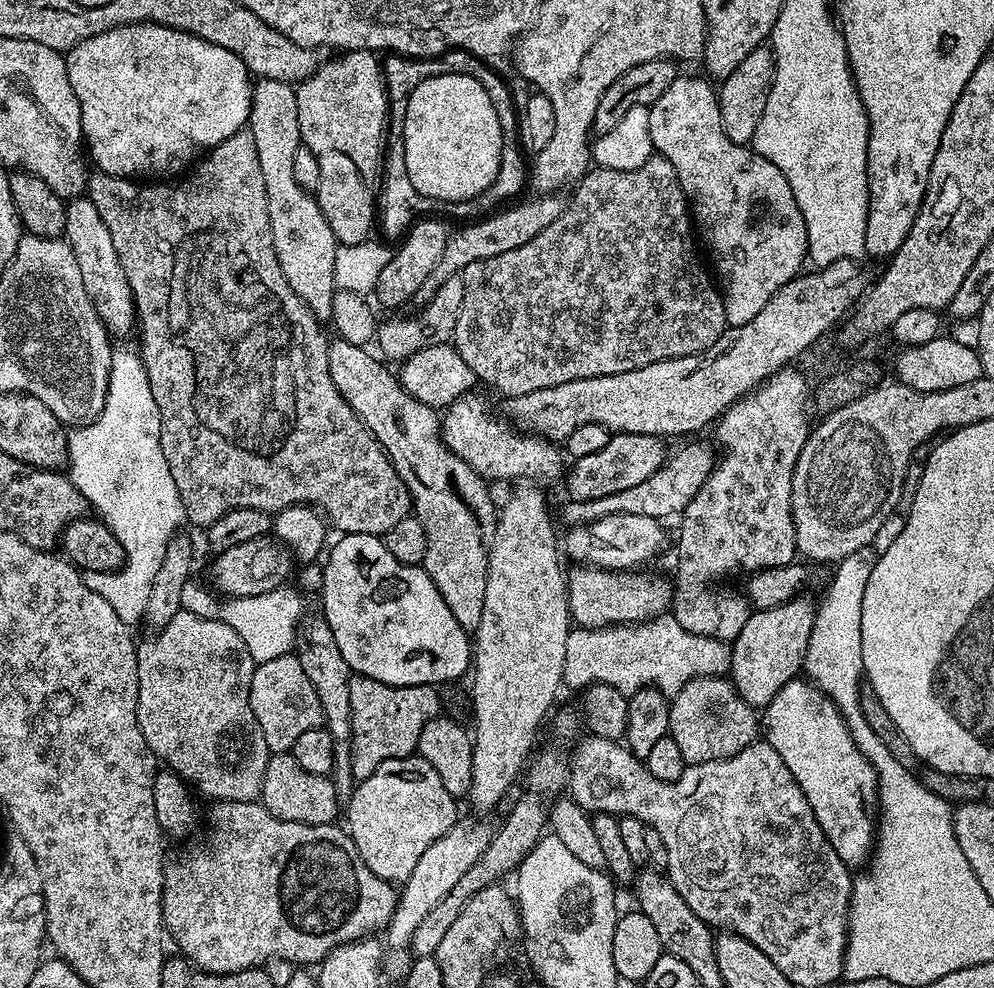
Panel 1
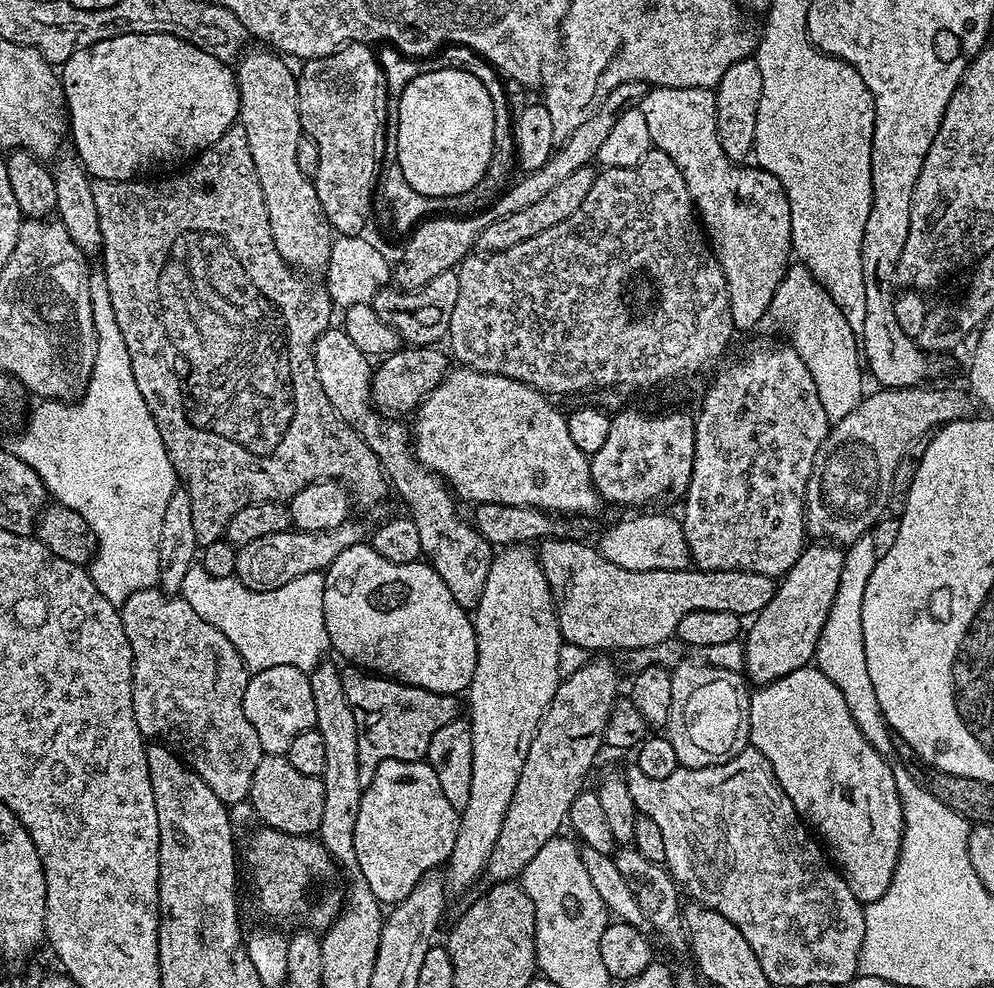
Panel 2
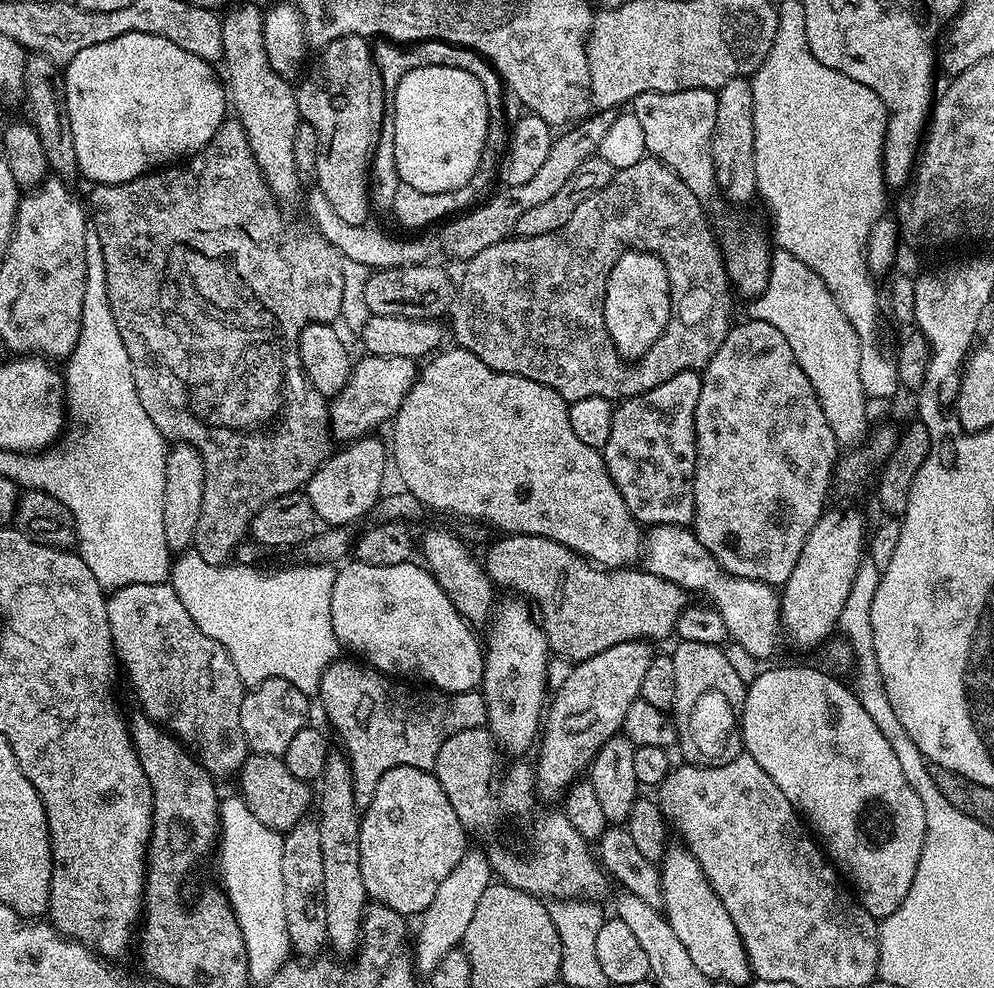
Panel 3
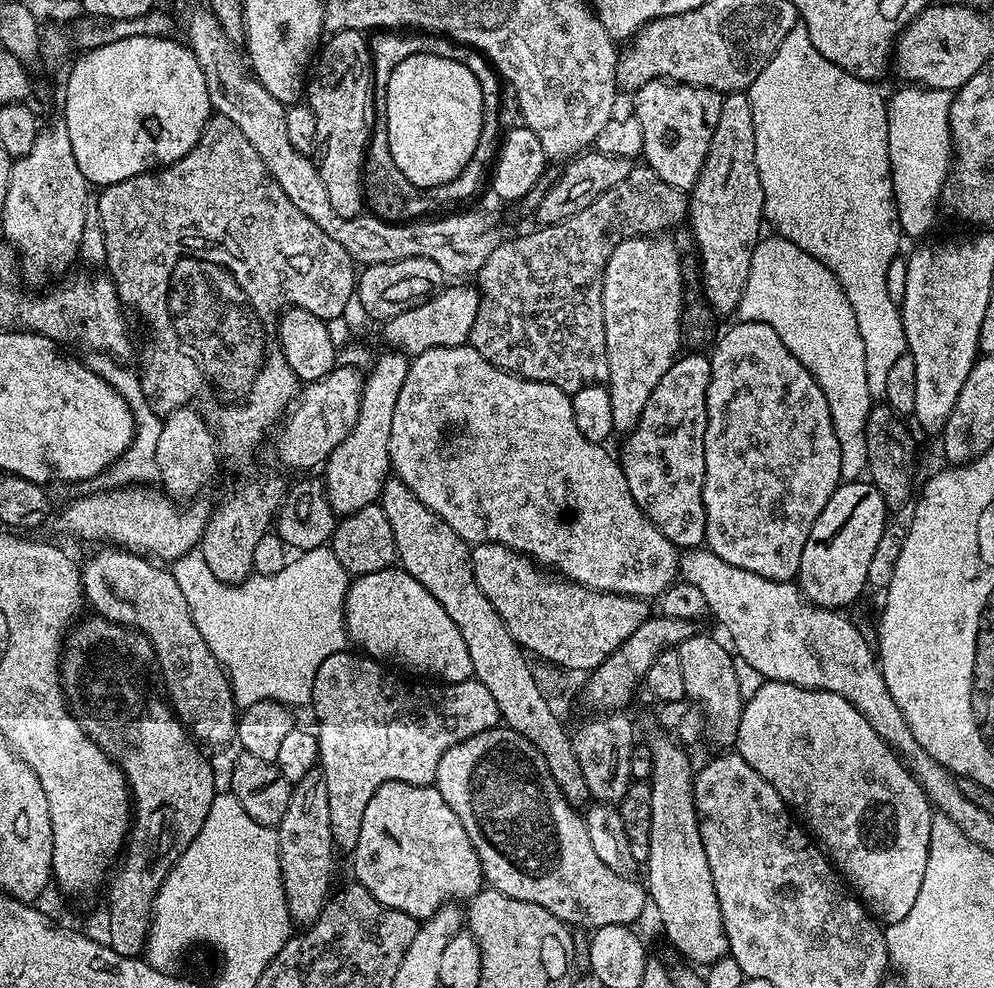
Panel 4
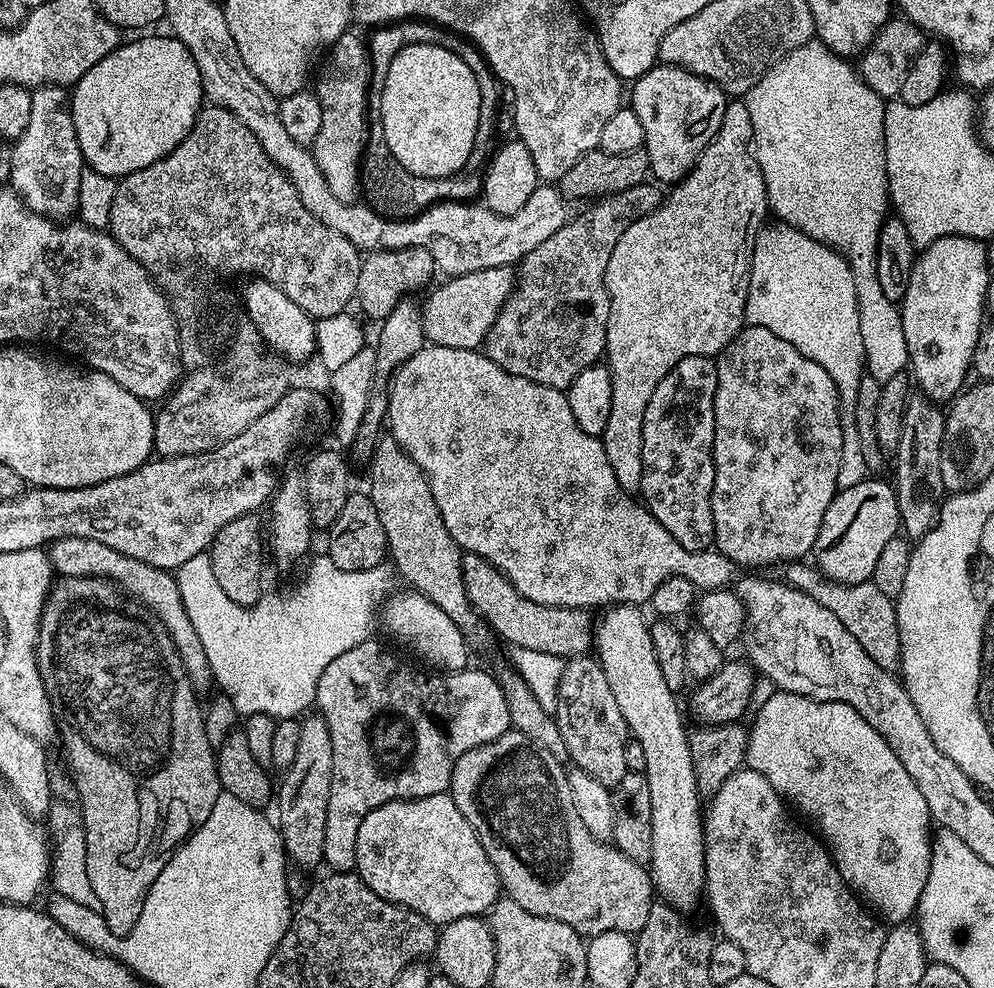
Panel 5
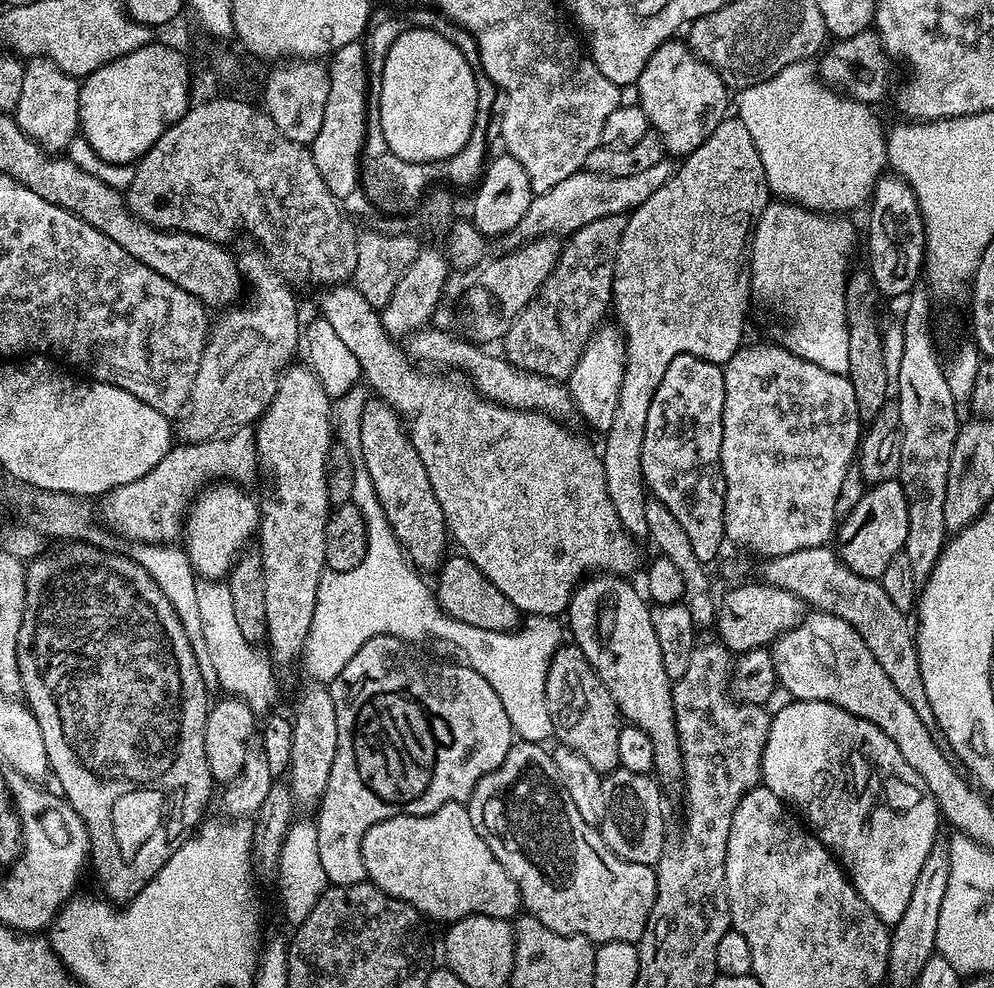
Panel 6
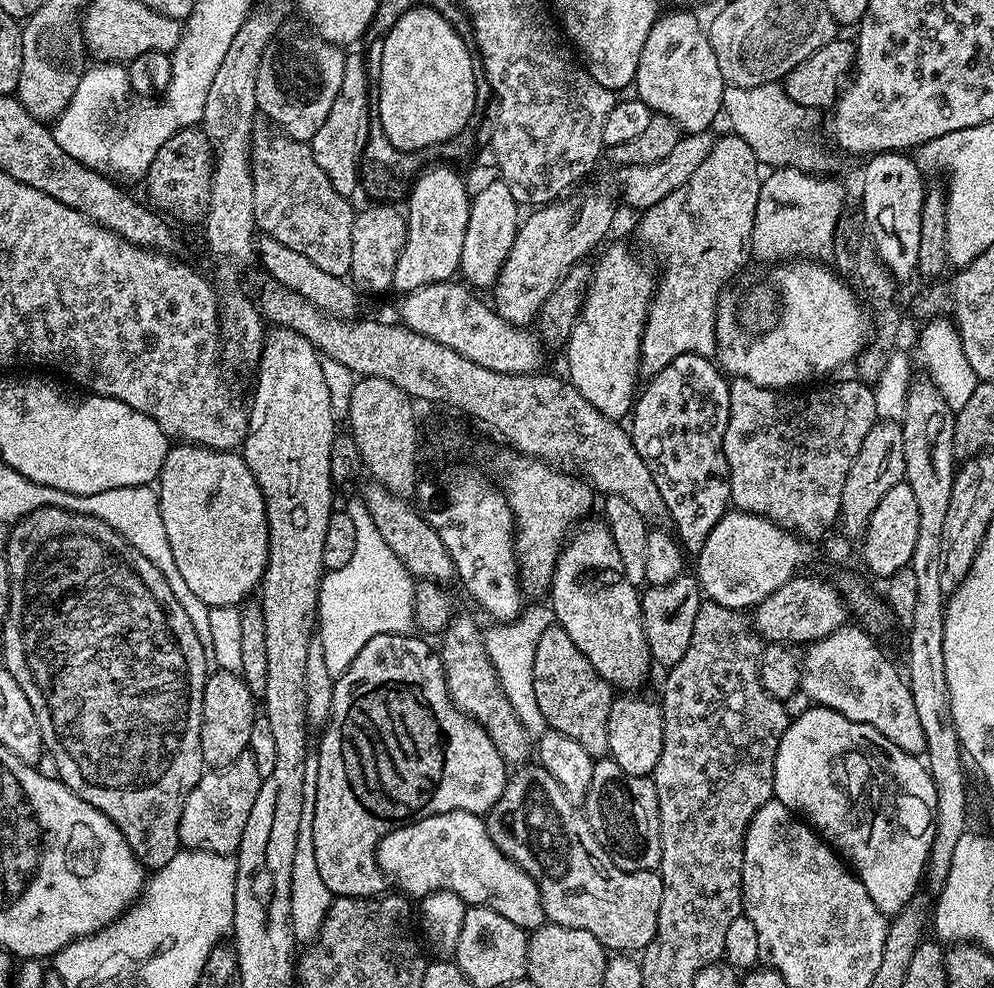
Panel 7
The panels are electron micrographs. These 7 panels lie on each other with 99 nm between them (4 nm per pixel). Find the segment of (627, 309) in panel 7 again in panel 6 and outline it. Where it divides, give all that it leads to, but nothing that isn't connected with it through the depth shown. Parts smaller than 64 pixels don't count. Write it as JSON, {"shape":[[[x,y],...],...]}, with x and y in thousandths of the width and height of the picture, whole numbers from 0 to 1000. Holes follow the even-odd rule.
{"shape":[[[605,330],[594,342],[592,349],[586,354],[586,362],[581,362],[581,370],[572,379],[569,386],[571,398],[575,401],[578,420],[585,421],[598,436],[611,439],[614,427],[618,427],[618,415],[622,415],[622,395],[626,395],[626,379],[628,378],[628,342],[623,331]]]}

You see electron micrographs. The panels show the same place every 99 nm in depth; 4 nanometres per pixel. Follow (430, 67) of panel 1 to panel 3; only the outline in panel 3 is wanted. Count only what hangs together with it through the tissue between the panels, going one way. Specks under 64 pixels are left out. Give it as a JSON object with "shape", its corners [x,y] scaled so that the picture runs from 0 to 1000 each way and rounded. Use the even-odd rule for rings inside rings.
{"shape":[[[382,38],[377,41],[374,57],[378,60],[378,70],[384,79],[387,94],[397,93],[400,83],[404,83],[404,79],[408,79],[408,75],[412,75],[412,71],[421,71],[425,67],[457,67],[461,71],[469,71],[469,75],[477,75],[477,79],[481,79],[481,83],[489,95],[489,111],[491,112],[489,144],[485,148],[485,160],[481,164],[481,172],[477,172],[477,176],[473,180],[473,184],[469,184],[469,188],[441,196],[425,196],[425,192],[416,192],[416,188],[402,182],[400,168],[396,164],[396,128],[392,123],[388,123],[382,133],[372,167],[372,198],[377,210],[379,206],[380,210],[387,211],[387,221],[402,231],[431,231],[434,227],[441,226],[440,228],[442,228],[444,225],[482,207],[496,193],[495,185],[497,187],[500,185],[503,165],[507,162],[507,156],[511,152],[513,121],[507,118],[509,89],[503,80],[503,74],[476,49],[454,45],[452,40],[395,43],[389,38]]]}

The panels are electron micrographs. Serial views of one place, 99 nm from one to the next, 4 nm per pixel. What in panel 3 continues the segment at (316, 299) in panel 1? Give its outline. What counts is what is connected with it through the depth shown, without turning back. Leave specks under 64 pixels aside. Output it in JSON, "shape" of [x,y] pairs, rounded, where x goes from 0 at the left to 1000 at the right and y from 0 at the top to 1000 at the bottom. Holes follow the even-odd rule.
{"shape":[[[237,4],[229,13],[224,13],[221,25],[227,96],[235,113],[237,109],[236,116],[247,132],[256,164],[260,164],[260,172],[274,197],[282,204],[294,202],[302,194],[304,181],[302,170],[296,164],[296,132],[300,132],[304,123],[298,89],[289,85],[291,82],[276,71],[269,59],[263,9],[254,4]]]}

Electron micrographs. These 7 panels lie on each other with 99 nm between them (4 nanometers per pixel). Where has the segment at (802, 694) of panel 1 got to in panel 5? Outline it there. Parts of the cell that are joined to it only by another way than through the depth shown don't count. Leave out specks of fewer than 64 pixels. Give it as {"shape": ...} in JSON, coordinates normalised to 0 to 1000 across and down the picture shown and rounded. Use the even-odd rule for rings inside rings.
{"shape":[[[782,698],[775,706],[775,711],[771,711],[771,715],[760,718],[759,724],[761,724],[761,730],[753,737],[752,776],[767,783],[767,787],[771,787],[771,791],[775,791],[775,796],[779,796],[779,800],[784,804],[786,810],[792,812],[798,819],[801,817],[814,830],[812,833],[820,839],[829,857],[833,859],[849,894],[866,912],[871,913],[874,920],[880,921],[890,932],[893,930],[894,936],[910,934],[916,928],[913,926],[916,923],[919,926],[925,920],[926,906],[932,897],[932,889],[936,881],[938,852],[936,841],[934,842],[936,827],[932,808],[928,808],[924,796],[920,796],[920,787],[915,787],[915,783],[911,783],[911,775],[907,775],[907,771],[903,771],[903,763],[899,763],[899,759],[895,759],[895,755],[891,755],[887,743],[883,743],[883,739],[879,739],[879,735],[875,735],[875,731],[871,731],[871,727],[867,727],[867,723],[863,723],[863,719],[859,719],[859,715],[851,715],[842,709],[816,709],[798,700]]]}

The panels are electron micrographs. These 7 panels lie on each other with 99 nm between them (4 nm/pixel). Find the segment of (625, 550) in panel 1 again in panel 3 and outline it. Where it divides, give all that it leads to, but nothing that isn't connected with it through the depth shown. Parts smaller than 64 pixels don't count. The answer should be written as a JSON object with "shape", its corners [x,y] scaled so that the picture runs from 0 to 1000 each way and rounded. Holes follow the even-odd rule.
{"shape":[[[665,530],[653,533],[646,547],[646,571],[651,579],[658,581],[662,585],[677,587],[677,589],[695,600],[705,599],[706,602],[712,603],[713,608],[711,607],[711,610],[724,620],[733,645],[742,654],[747,654],[751,658],[755,658],[755,662],[759,662],[762,668],[769,670],[772,669],[772,664],[780,662],[781,651],[787,648],[785,605],[782,596],[776,590],[770,589],[768,591],[765,588],[768,586],[758,585],[753,581],[730,578],[716,564],[714,557],[710,557],[710,553],[706,553],[706,549],[702,549],[699,537],[695,533],[666,532]]]}

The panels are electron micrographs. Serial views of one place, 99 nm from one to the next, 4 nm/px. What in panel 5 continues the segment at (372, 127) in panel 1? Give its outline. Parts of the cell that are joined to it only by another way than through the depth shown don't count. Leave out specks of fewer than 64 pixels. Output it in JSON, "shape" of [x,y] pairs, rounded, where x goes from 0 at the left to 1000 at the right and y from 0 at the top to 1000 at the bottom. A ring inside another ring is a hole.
{"shape":[[[349,30],[339,38],[321,66],[322,78],[316,92],[324,107],[324,128],[320,140],[313,146],[314,155],[328,180],[328,188],[336,195],[340,204],[359,205],[362,193],[362,159],[370,141],[370,47],[361,40],[354,30]]]}

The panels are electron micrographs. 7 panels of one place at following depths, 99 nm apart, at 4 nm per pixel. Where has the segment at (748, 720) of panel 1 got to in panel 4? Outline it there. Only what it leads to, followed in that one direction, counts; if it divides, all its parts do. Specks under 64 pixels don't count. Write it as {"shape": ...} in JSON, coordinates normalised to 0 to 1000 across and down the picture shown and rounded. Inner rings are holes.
{"shape":[[[701,642],[683,652],[680,661],[686,670],[690,705],[695,712],[701,713],[708,723],[711,748],[716,748],[720,753],[736,755],[742,747],[742,731],[746,727],[749,707],[742,698],[737,661],[729,656],[718,645]]]}

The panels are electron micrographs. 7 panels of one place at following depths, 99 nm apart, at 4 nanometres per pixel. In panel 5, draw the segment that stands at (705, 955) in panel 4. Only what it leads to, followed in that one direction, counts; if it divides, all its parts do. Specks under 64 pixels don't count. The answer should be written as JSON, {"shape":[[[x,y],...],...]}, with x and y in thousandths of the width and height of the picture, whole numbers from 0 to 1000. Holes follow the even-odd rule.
{"shape":[[[618,611],[605,628],[598,632],[598,660],[610,682],[610,690],[614,690],[614,698],[622,711],[622,719],[626,719],[626,727],[630,731],[635,748],[646,755],[650,763],[648,786],[654,791],[654,816],[658,819],[658,856],[654,871],[654,886],[657,900],[667,914],[683,923],[696,925],[710,907],[708,894],[708,827],[704,809],[706,803],[704,791],[698,783],[698,771],[694,763],[692,750],[693,738],[688,737],[688,729],[684,726],[684,717],[680,714],[681,701],[670,694],[670,686],[666,686],[666,678],[662,675],[662,665],[658,662],[656,637],[653,629],[639,611]]]}

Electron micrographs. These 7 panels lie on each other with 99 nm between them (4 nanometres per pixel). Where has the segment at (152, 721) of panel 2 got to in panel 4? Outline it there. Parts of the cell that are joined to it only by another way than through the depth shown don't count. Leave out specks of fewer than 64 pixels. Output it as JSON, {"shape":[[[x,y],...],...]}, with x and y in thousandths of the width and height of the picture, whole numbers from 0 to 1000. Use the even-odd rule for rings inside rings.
{"shape":[[[106,555],[109,555],[106,559],[95,560],[82,571],[88,610],[94,611],[97,614],[94,616],[109,628],[143,640],[153,651],[157,672],[165,683],[167,707],[181,732],[202,754],[234,752],[239,714],[233,705],[233,691],[203,642],[199,642],[199,634],[195,634],[187,605],[183,605],[183,597],[179,597],[172,578],[135,559]]]}

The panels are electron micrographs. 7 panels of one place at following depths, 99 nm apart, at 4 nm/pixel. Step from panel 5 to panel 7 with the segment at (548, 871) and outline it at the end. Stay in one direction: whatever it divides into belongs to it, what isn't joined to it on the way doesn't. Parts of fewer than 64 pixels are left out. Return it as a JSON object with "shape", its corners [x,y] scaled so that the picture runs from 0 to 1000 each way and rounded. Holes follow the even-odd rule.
{"shape":[[[539,771],[520,776],[514,782],[505,808],[499,813],[494,829],[490,831],[493,848],[506,866],[533,885],[541,897],[550,934],[577,941],[594,941],[594,945],[606,953],[609,962],[620,966],[647,965],[658,949],[662,937],[662,917],[666,917],[663,882],[631,883],[618,877],[614,864],[610,864],[602,848],[598,848],[587,821],[573,812],[573,808],[569,808],[569,800],[565,800],[565,796],[553,787],[549,778]]]}

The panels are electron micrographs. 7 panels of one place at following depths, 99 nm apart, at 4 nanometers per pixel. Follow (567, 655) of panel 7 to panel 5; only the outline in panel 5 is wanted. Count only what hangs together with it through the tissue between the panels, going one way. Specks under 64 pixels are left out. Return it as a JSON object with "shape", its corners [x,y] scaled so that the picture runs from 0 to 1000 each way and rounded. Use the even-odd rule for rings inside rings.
{"shape":[[[589,662],[576,664],[568,671],[567,681],[561,690],[557,728],[565,743],[565,751],[569,751],[571,769],[578,776],[594,783],[594,787],[602,787],[606,796],[615,799],[630,787],[630,755],[634,742],[603,667]]]}

